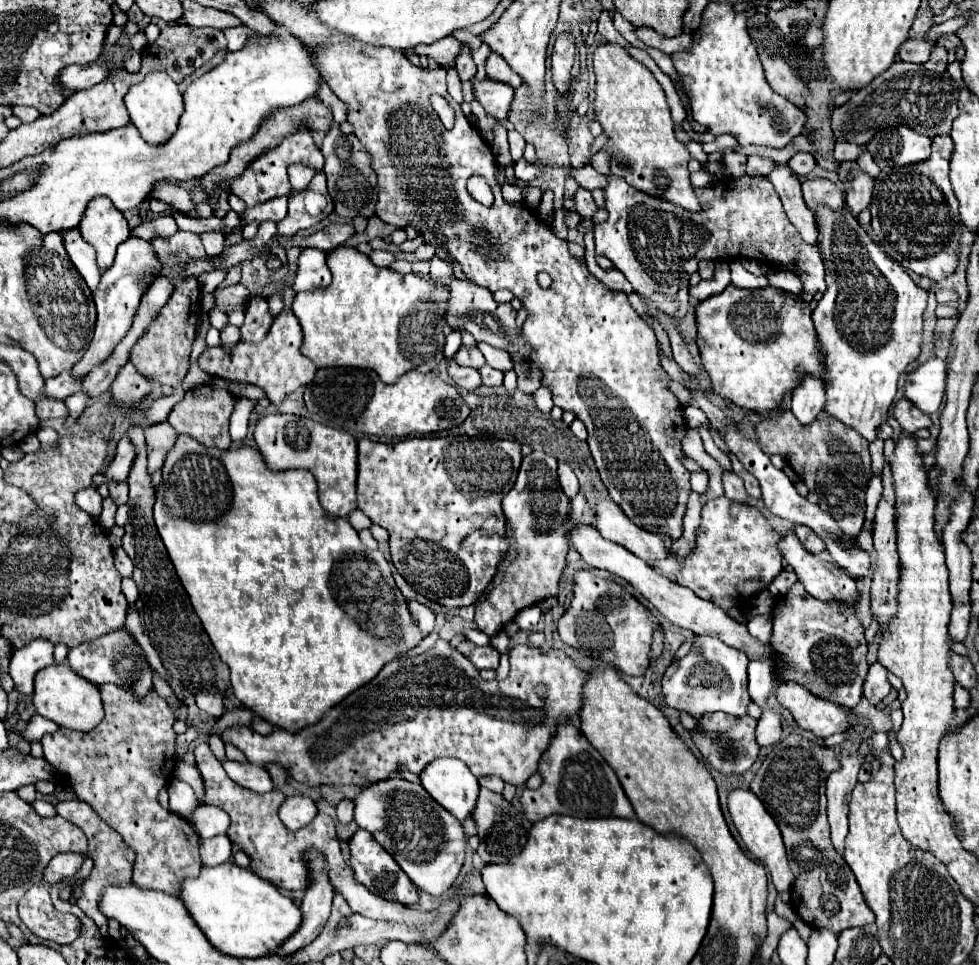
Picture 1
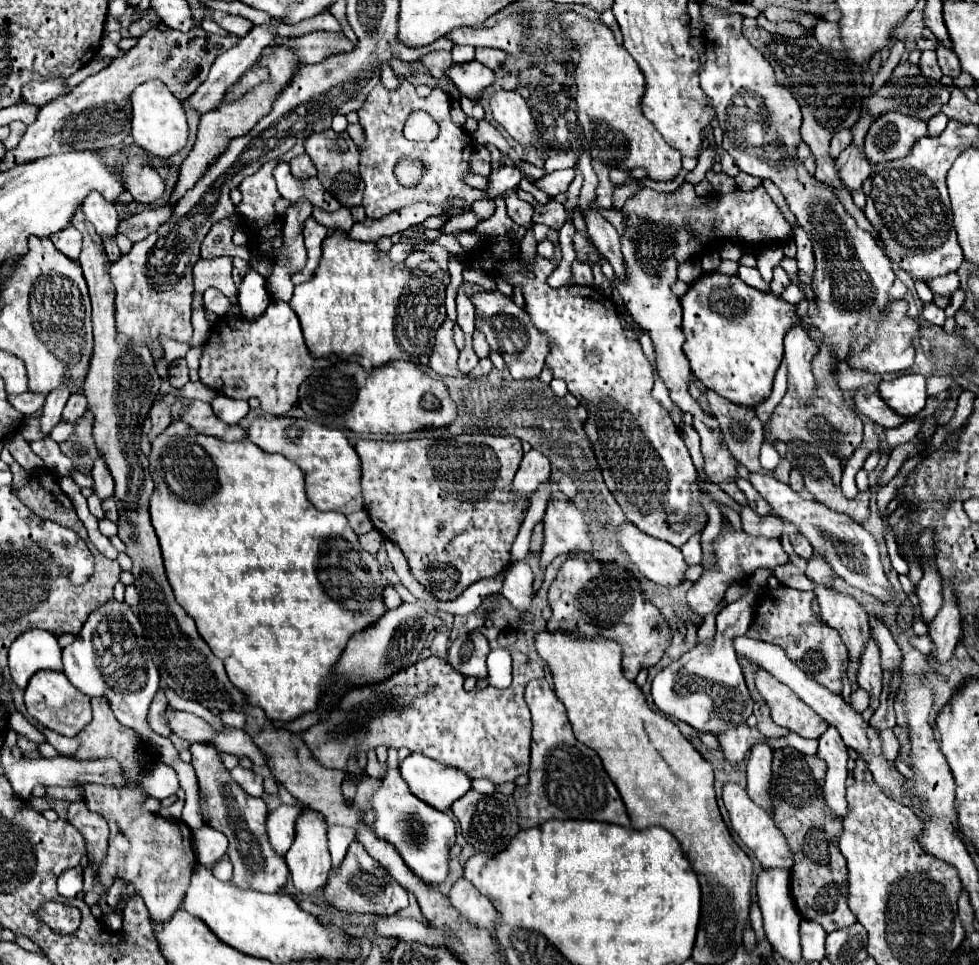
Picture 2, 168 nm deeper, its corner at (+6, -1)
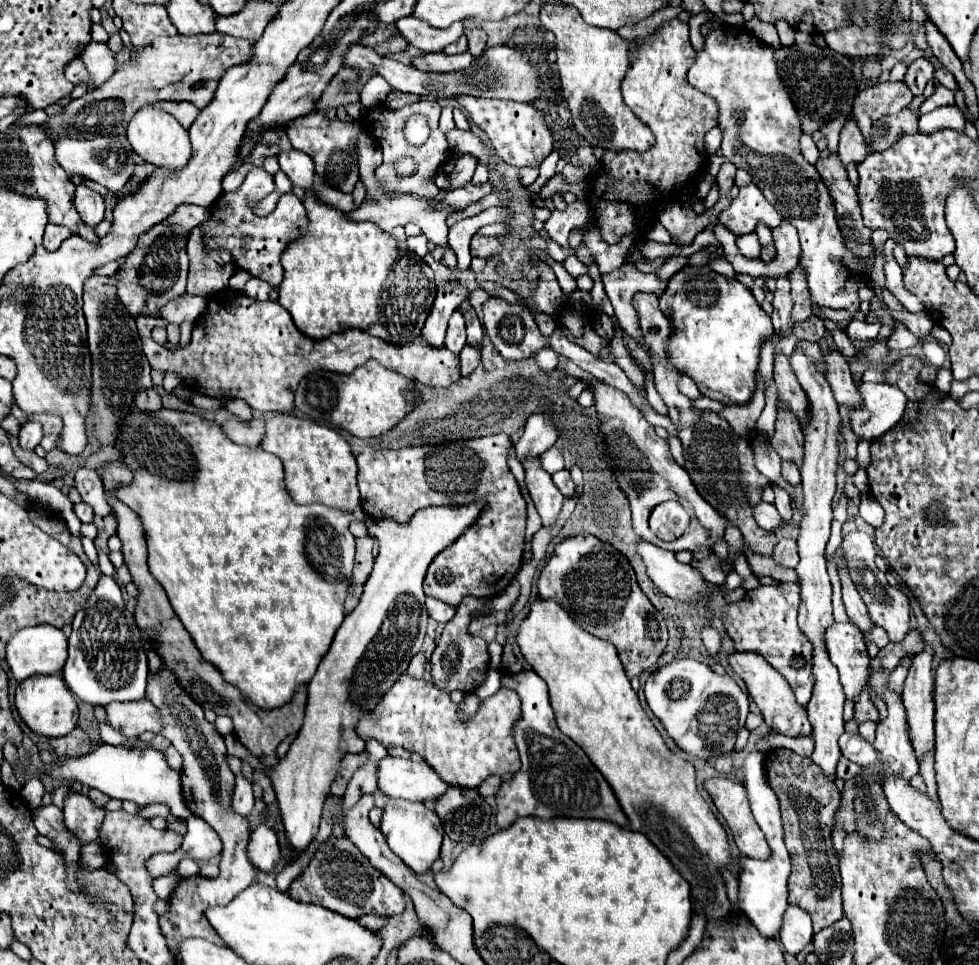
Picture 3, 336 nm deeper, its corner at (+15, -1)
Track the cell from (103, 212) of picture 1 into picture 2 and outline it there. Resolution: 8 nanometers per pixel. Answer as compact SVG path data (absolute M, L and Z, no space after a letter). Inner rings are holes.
M92 191L82 203L82 211L100 237L114 237L118 233L118 215L114 203L102 199L100 193Z

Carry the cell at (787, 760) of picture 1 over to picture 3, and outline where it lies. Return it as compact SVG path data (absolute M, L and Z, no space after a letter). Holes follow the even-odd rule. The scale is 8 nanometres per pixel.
M771 749L765 755L765 775L775 791L779 805L781 805L781 817L783 817L783 827L785 827L785 843L791 855L791 877L789 877L789 903L801 907L807 911L813 919L813 931L821 931L835 921L843 917L843 907L841 907L841 877L839 877L839 865L837 857L831 845L831 829L833 829L833 817L839 807L839 789L835 781L829 781L819 765L815 765L809 757L801 757L789 749Z

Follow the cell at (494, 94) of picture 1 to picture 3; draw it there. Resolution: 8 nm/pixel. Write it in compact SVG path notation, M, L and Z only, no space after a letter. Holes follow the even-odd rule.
M469 51L459 53L459 55L445 55L441 53L421 53L419 57L413 57L413 67L421 71L431 71L431 73L449 73L449 71L459 71L467 69L471 65L473 57Z

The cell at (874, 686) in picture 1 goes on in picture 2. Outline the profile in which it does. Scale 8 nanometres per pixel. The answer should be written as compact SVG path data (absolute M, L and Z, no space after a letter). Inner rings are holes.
M860 687L852 693L852 707L854 707L858 713L862 713L864 709L868 709L868 701L870 701L870 695L868 695L866 691L862 691Z

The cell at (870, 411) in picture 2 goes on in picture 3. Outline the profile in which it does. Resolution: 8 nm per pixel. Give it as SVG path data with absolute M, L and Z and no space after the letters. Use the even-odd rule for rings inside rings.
M825 338L819 341L821 351L823 351L823 365L825 365L825 377L833 389L833 395L839 405L847 407L859 407L861 405L861 395L859 389L853 385L851 371L847 359L839 353L829 349Z

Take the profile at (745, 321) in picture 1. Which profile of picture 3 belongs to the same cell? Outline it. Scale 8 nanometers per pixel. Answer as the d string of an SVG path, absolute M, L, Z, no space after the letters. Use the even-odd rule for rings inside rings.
M685 265L669 279L667 289L659 297L659 307L671 319L673 325L673 333L669 337L669 343L665 345L671 365L691 377L697 383L699 391L709 399L717 399L723 403L749 401L755 389L755 371L759 365L761 345L773 335L771 317L759 307L749 287L745 287L737 279L727 279L715 273L711 267Z

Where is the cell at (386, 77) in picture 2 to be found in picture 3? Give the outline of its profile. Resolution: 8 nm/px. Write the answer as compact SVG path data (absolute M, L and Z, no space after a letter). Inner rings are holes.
M373 75L373 77L365 83L365 87L363 87L363 91L361 91L361 103L363 103L367 109L369 109L369 107L383 105L385 99L387 99L387 95L389 95L389 91L391 91L389 83L387 83L381 75Z

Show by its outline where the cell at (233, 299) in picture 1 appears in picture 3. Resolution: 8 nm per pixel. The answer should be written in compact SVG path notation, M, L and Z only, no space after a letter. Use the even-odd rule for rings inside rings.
M183 293L175 297L175 301L169 301L163 309L159 309L159 317L177 325L181 325L183 321L195 321L201 311L205 311L205 301L205 297Z

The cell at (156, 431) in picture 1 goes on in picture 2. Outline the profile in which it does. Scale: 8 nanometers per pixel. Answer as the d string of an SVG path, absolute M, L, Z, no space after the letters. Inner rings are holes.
M164 395L162 399L158 399L152 409L150 409L150 419L152 419L152 429L148 433L148 441L154 441L154 437L158 433L164 433L166 427L172 423L172 417L170 417L170 407L172 403L176 401L174 395Z

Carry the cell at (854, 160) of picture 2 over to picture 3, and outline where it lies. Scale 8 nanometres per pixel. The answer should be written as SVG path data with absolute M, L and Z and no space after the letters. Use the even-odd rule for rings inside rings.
M849 117L841 129L841 139L839 139L839 157L841 157L843 165L861 163L869 151L871 149L865 143L855 117Z

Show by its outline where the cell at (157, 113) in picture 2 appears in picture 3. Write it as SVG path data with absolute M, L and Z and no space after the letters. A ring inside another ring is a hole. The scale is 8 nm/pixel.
M153 105L141 107L129 121L127 127L127 139L133 147L133 151L145 161L161 169L169 171L181 171L185 169L189 157L191 157L191 143L187 131L177 123L177 119Z

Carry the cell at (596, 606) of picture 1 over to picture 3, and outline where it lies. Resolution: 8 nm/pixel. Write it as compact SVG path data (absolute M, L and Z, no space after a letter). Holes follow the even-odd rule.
M575 533L567 539L563 539L559 545L555 545L551 559L543 567L539 575L539 597L541 599L551 599L565 607L565 611L573 617L573 621L589 631L591 635L605 639L617 647L619 659L625 667L627 677L637 677L643 671L647 671L651 665L657 663L657 659L663 655L665 645L667 645L667 627L661 617L661 613L651 605L651 601L645 597L641 591L635 571L629 565L627 557L613 549L613 545L599 541L595 535L585 535L585 533Z

